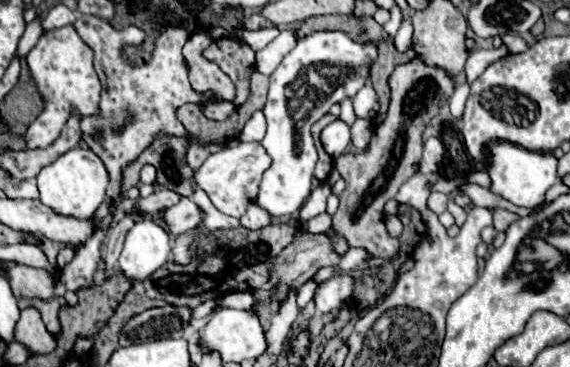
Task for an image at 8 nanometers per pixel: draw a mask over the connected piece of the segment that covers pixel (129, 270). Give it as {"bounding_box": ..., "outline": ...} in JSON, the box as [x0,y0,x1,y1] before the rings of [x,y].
{"bounding_box":[118,219,170,281],"outline":[[[146,219],[136,223],[124,241],[124,249],[118,257],[118,271],[128,277],[130,281],[144,281],[148,279],[156,269],[160,269],[166,261],[168,261],[168,253],[170,253],[170,237],[168,231],[160,225],[156,225],[154,221]]]}

